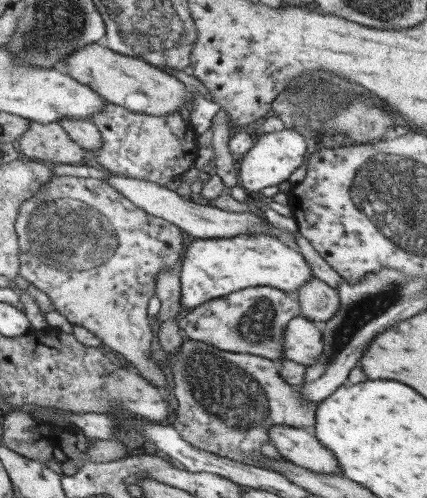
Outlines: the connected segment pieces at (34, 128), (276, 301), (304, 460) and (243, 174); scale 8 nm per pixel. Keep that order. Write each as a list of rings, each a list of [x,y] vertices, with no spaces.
[[[31,122],[29,130],[22,134],[18,147],[24,157],[41,162],[53,160],[59,164],[73,164],[82,162],[87,156],[87,150],[83,150],[59,122]]]
[[[272,286],[247,287],[243,290],[232,292],[227,296],[215,298],[198,306],[179,321],[180,328],[187,338],[201,342],[208,342],[227,352],[249,353],[271,359],[278,364],[286,358],[284,356],[284,332],[288,324],[295,317],[300,316],[299,296],[297,293],[288,293]]]
[[[273,425],[269,432],[273,444],[287,461],[317,474],[339,474],[337,462],[327,448],[321,448],[317,439],[294,426]]]
[[[284,128],[273,133],[256,132],[254,147],[240,159],[240,179],[246,192],[259,192],[269,186],[279,186],[283,180],[289,180],[291,174],[301,166],[305,158],[305,140],[297,129]]]

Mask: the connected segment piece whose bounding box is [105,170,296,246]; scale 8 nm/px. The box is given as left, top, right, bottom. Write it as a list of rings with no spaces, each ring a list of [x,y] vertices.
[[[109,170],[105,180],[139,208],[146,210],[153,216],[164,218],[176,224],[183,232],[195,239],[233,238],[242,234],[267,233],[282,238],[293,246],[295,244],[296,233],[289,234],[278,230],[268,222],[263,223],[263,219],[257,217],[254,213],[247,211],[227,212],[215,206],[213,207],[213,204],[196,204],[190,201],[189,197],[183,197],[158,182],[119,175],[118,173],[111,173]]]

